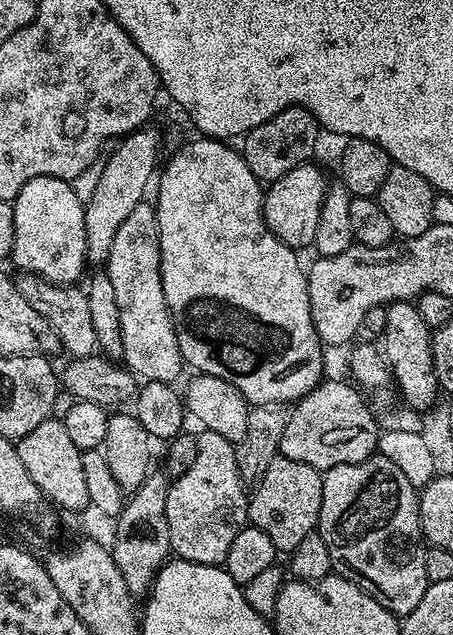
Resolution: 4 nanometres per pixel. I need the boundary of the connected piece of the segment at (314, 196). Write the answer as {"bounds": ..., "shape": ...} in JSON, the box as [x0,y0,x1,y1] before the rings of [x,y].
{"bounds":[263,163,327,250],"shape":[[[316,163],[295,166],[283,178],[272,181],[263,192],[263,215],[265,224],[278,236],[287,247],[294,250],[309,248],[315,238],[315,230],[319,227],[319,216],[323,210],[323,198],[327,187],[327,179],[316,168]]]}

